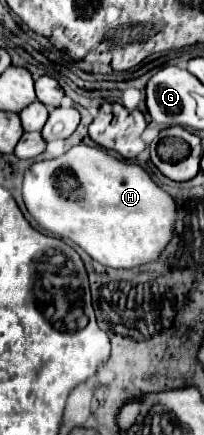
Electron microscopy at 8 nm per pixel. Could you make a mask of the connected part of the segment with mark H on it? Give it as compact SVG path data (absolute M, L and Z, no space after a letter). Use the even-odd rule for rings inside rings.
M75 145L57 159L35 161L29 165L23 175L23 201L29 215L45 233L70 246L72 243L78 245L95 261L107 267L129 269L147 261L155 261L173 235L175 201L151 181L143 167L121 161L101 147Z

